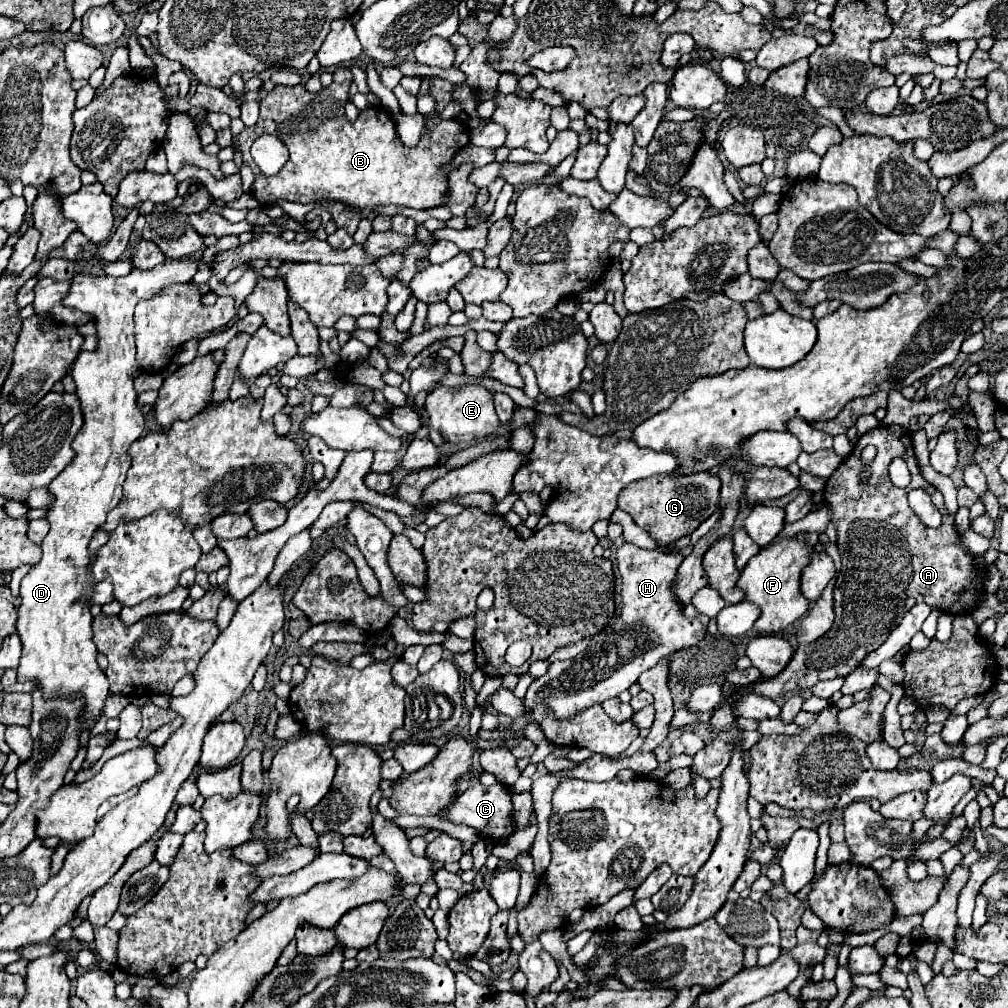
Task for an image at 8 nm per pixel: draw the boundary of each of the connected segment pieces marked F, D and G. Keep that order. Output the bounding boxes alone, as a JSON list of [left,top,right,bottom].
[[737,533,819,633],[17,259,199,731],[619,473,721,545]]

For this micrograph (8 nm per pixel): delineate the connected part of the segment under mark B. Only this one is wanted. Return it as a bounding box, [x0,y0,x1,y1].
[233,67,469,209]

